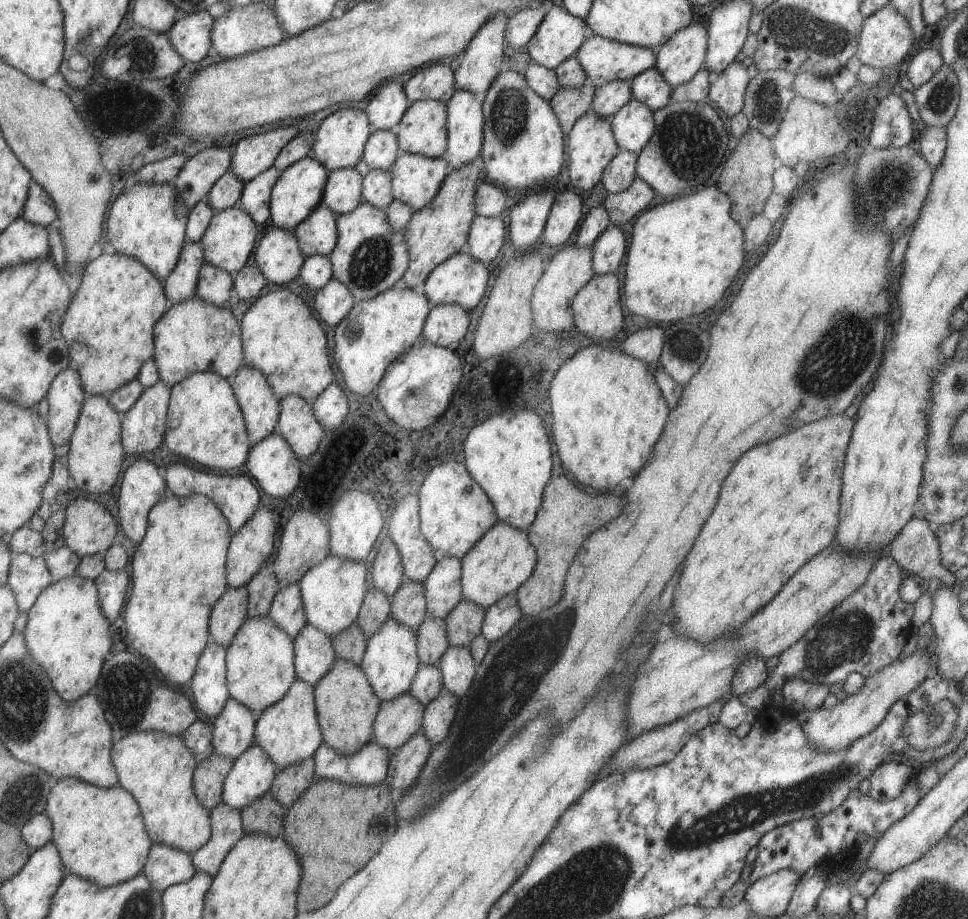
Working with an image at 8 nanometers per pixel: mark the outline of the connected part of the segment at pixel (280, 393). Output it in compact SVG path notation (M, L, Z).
M282 288L258 296L241 320L243 362L259 368L266 375L279 400L288 395L298 395L312 403L335 381L328 358L328 340L314 315L300 296Z

